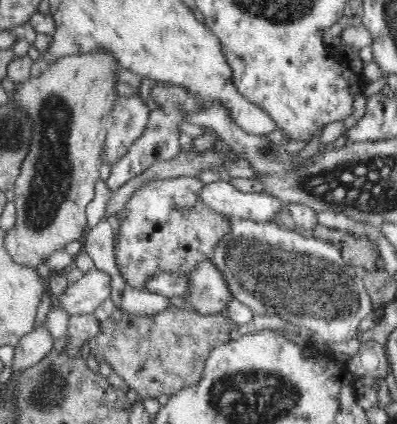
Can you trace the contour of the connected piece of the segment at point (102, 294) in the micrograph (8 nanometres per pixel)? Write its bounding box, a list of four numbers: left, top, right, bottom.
[54,267,112,315]

